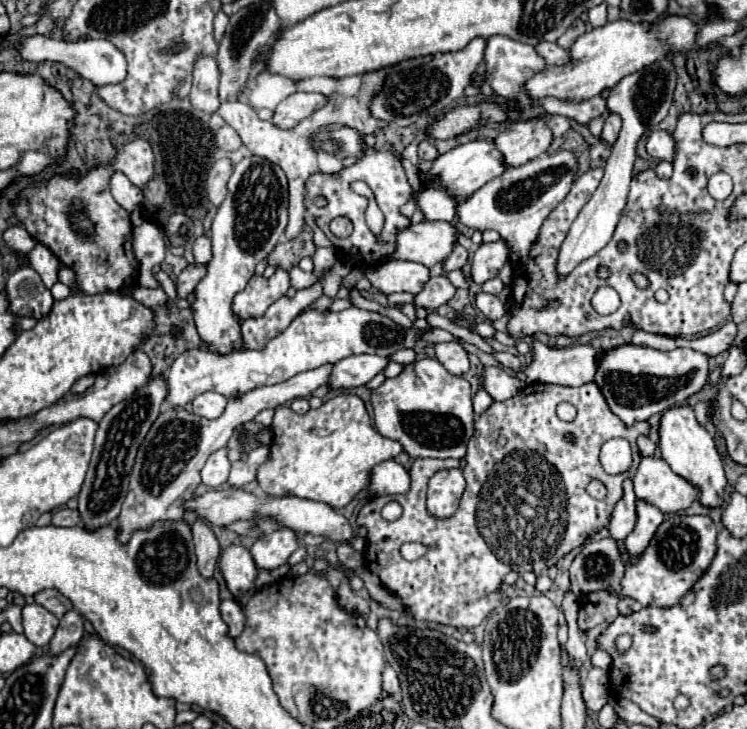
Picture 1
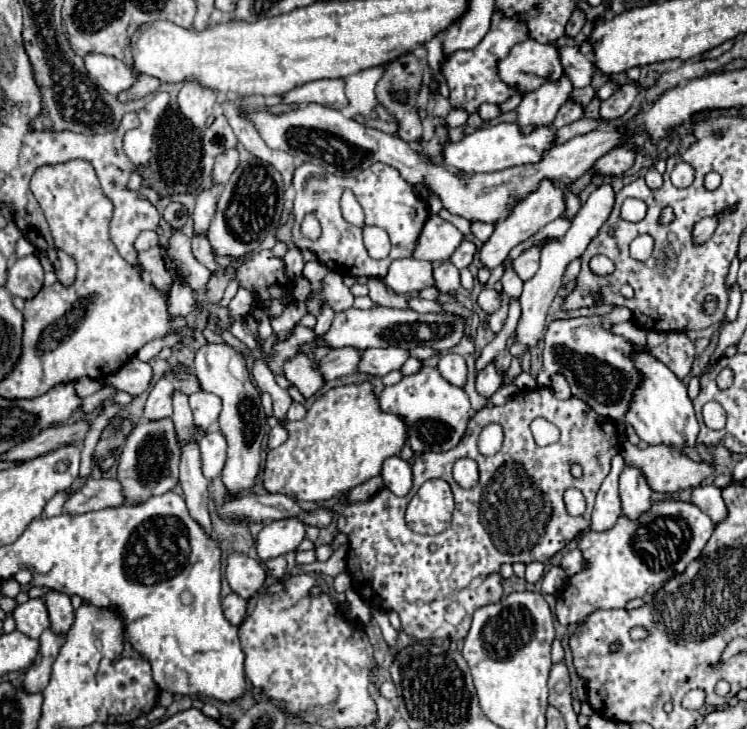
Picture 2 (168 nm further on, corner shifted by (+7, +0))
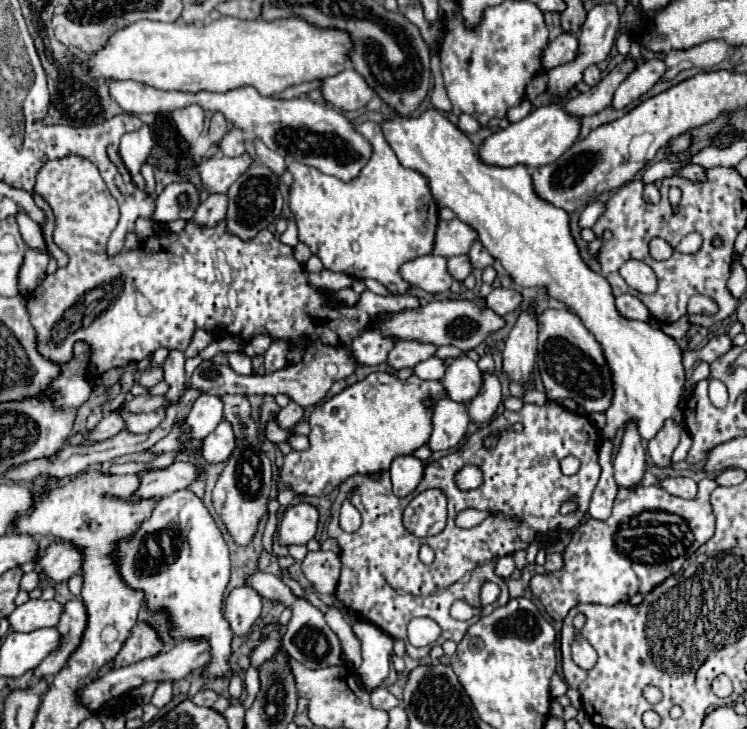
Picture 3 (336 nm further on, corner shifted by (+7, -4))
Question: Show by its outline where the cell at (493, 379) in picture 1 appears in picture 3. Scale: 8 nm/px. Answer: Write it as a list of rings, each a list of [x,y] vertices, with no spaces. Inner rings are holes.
[[[483,372],[483,382],[479,394],[469,402],[469,418],[477,424],[485,424],[493,418],[501,404],[501,384],[493,372]]]

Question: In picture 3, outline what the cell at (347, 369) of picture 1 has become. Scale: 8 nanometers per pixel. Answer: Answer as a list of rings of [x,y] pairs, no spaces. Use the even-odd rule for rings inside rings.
[[[397,342],[393,350],[387,356],[387,364],[393,370],[401,368],[413,368],[415,364],[431,358],[435,354],[437,346],[433,344],[419,344],[419,342]]]

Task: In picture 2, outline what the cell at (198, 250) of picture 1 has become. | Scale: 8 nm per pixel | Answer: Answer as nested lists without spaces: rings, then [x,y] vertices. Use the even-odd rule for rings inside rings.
[[[205,188],[197,196],[197,206],[193,210],[193,220],[195,220],[195,234],[207,232],[217,208],[217,198],[215,198],[215,188]]]

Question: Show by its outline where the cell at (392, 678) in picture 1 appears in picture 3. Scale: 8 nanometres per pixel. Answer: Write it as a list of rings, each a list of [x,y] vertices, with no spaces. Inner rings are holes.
[[[377,686],[377,688],[371,690],[371,704],[373,704],[375,708],[379,708],[379,710],[391,710],[391,708],[399,706],[401,702],[399,702],[387,688]]]

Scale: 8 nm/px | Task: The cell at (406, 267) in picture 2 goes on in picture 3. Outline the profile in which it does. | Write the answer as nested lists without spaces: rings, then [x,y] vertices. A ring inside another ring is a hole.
[[[431,254],[419,256],[415,260],[401,264],[399,274],[411,288],[439,294],[439,292],[449,290],[449,286],[453,282],[447,272],[445,262],[447,262],[447,258],[443,258],[443,256],[431,256]]]

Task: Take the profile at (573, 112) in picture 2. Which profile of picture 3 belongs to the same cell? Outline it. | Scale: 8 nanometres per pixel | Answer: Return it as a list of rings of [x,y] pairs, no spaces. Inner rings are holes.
[[[627,58],[609,76],[605,76],[595,88],[571,98],[565,104],[565,112],[569,116],[575,116],[575,118],[585,118],[585,116],[593,116],[593,114],[605,110],[611,104],[611,100],[613,100],[613,92],[627,78],[627,74],[633,68],[635,68],[635,62],[631,62],[631,58]]]

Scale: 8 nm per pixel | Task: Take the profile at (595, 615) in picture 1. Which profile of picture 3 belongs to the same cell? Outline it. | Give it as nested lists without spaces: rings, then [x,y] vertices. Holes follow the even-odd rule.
[[[703,478],[699,482],[697,498],[685,500],[679,496],[673,496],[665,492],[659,486],[639,486],[635,490],[619,488],[619,494],[615,498],[613,514],[609,520],[589,520],[579,530],[573,532],[571,542],[567,544],[563,552],[565,566],[559,572],[535,576],[531,580],[533,594],[543,602],[547,614],[555,622],[563,622],[567,612],[577,604],[603,604],[603,606],[615,606],[619,602],[627,602],[635,594],[647,594],[657,584],[661,584],[669,574],[675,574],[681,570],[683,562],[699,548],[703,546],[715,530],[715,516],[711,512],[710,496],[717,487],[713,478]]]

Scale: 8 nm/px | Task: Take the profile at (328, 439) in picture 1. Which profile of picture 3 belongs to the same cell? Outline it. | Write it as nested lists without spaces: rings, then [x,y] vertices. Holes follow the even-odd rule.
[[[377,372],[369,374],[365,380],[345,388],[337,396],[321,402],[309,416],[311,432],[309,432],[309,448],[305,452],[291,450],[283,458],[283,466],[277,470],[277,492],[291,490],[295,496],[329,496],[339,484],[343,484],[349,476],[367,474],[371,478],[379,478],[381,472],[389,470],[391,460],[397,456],[411,454],[419,446],[427,442],[431,434],[431,410],[423,406],[423,398],[441,398],[445,396],[441,382],[427,382],[417,376],[407,380],[397,380],[391,374]]]

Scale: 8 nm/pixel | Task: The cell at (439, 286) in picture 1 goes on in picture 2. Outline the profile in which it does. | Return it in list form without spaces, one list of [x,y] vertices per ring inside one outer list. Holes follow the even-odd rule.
[[[445,260],[441,266],[435,268],[435,286],[443,294],[451,294],[461,286],[459,270],[455,268],[455,264],[451,264],[451,260]]]

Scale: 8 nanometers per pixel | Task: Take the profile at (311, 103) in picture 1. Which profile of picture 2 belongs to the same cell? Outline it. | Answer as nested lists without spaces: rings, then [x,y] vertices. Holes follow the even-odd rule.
[[[323,78],[307,82],[299,88],[293,88],[291,92],[283,94],[283,100],[287,104],[303,104],[303,102],[317,102],[335,110],[341,110],[349,106],[349,100],[345,96],[345,80],[343,78]]]

